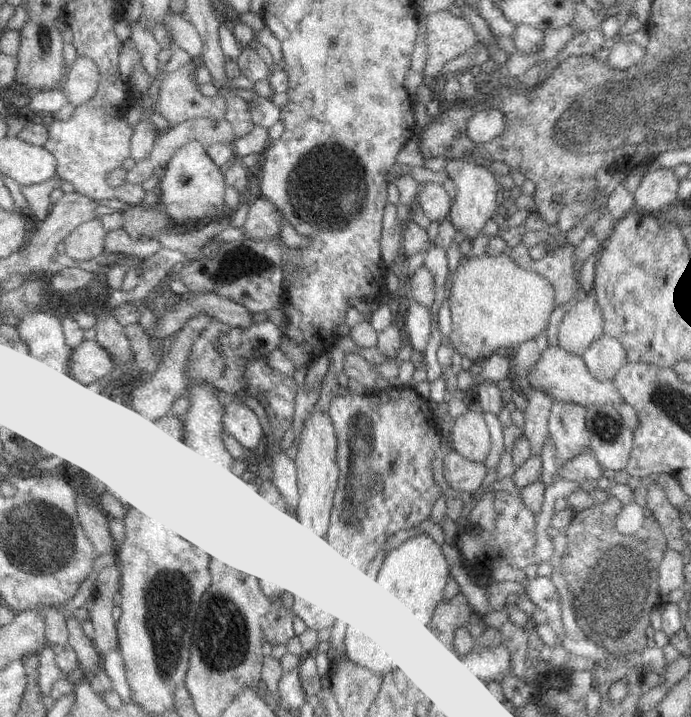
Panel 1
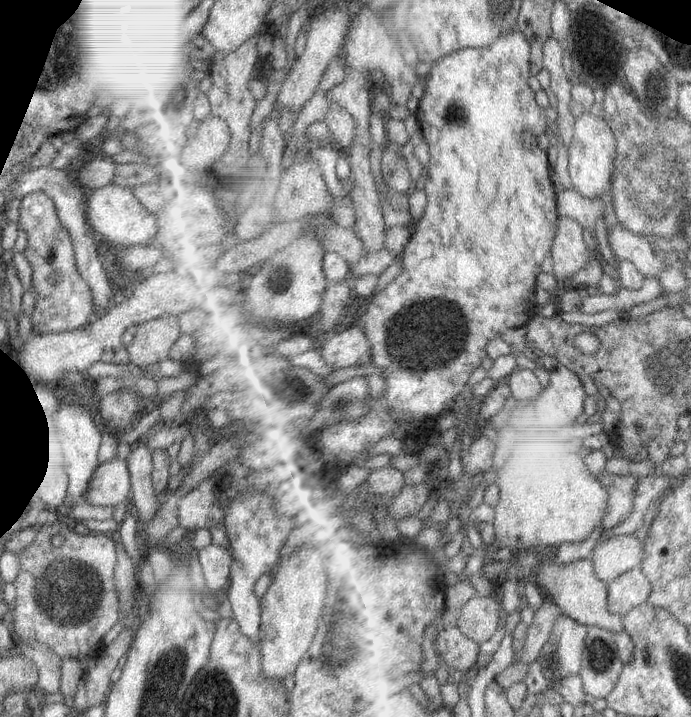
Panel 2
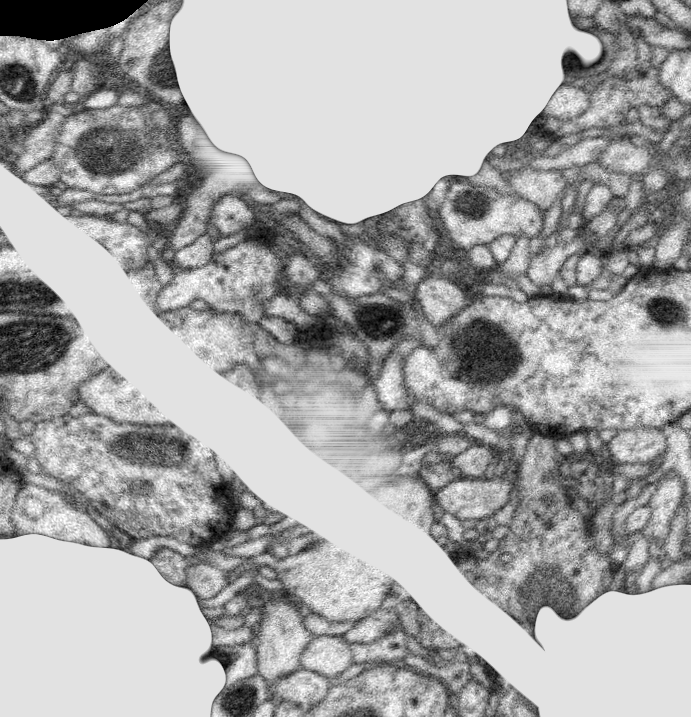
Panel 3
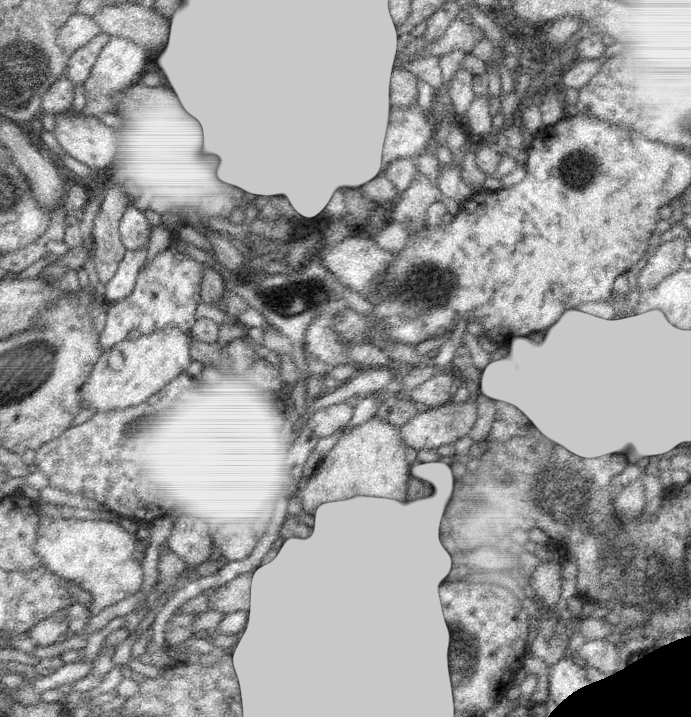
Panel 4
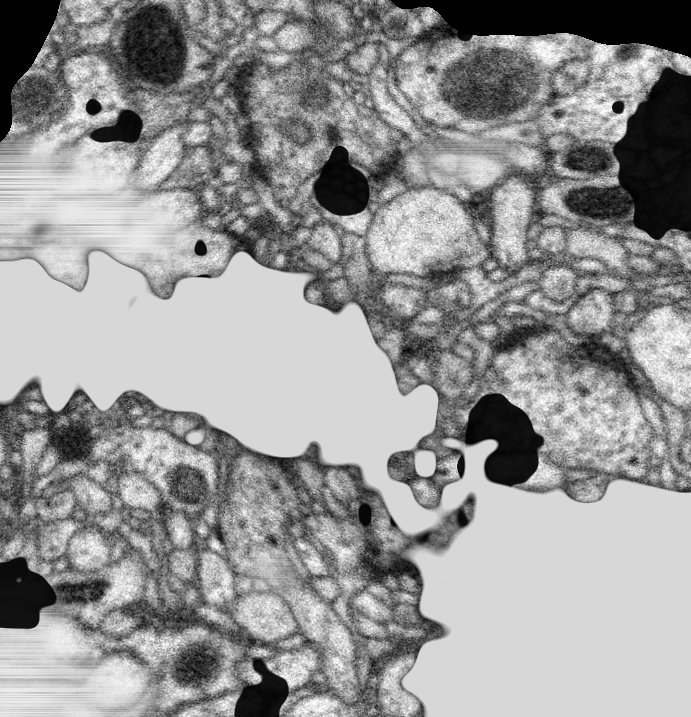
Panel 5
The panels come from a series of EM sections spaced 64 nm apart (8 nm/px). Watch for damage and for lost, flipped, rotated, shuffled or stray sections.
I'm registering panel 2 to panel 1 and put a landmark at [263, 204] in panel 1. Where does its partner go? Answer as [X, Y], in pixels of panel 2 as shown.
[349, 334]

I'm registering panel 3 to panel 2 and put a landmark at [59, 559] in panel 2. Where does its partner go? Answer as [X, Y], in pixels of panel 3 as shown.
[137, 129]

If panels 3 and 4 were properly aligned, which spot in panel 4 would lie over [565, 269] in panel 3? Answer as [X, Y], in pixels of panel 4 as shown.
[471, 167]

